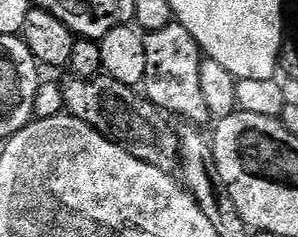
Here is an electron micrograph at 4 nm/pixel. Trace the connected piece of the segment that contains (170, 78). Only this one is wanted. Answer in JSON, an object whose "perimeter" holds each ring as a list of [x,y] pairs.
{"perimeter":[[[173,19],[168,26],[161,30],[153,33],[145,32],[144,42],[146,43],[146,75],[142,86],[143,96],[147,97],[157,109],[165,114],[177,113],[178,116],[184,117],[180,119],[185,122],[197,127],[203,126],[203,121],[209,120],[210,114],[206,107],[206,99],[202,96],[202,82],[200,82],[202,50],[194,39],[194,35],[190,35],[190,31],[186,31],[186,27],[182,27],[179,21]]]}

